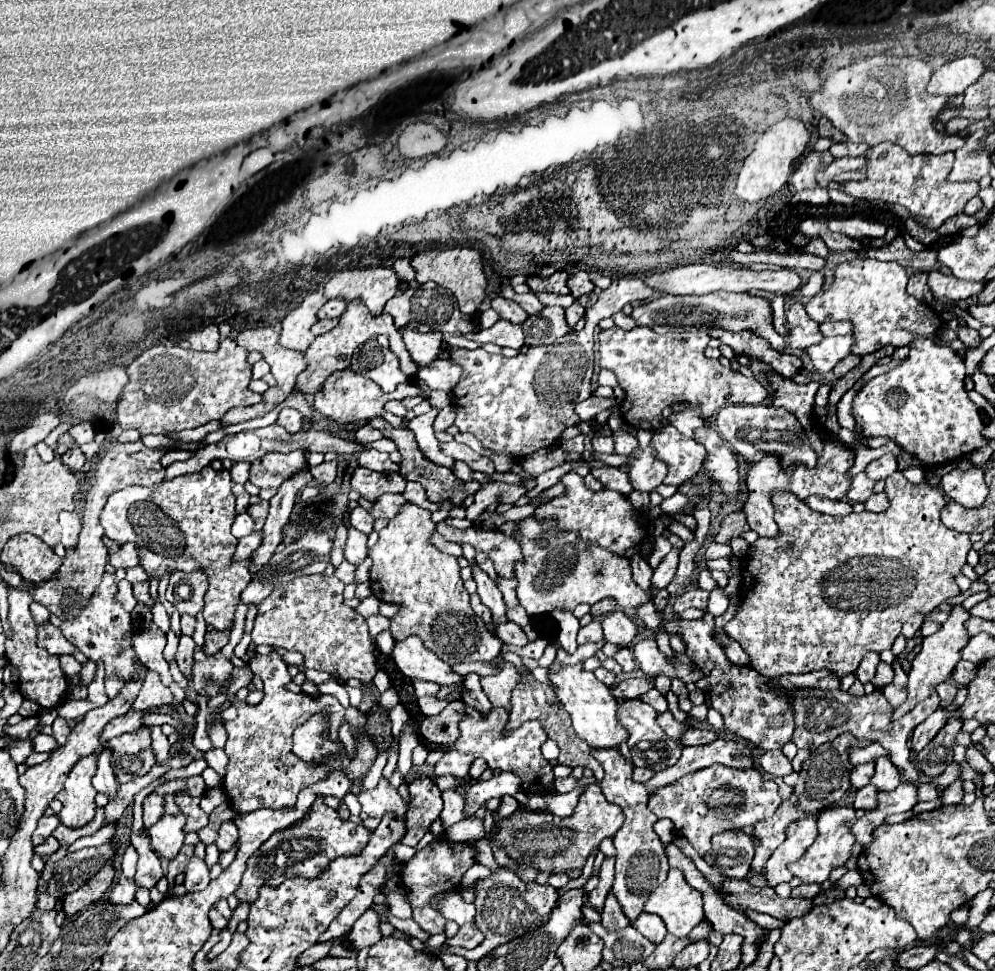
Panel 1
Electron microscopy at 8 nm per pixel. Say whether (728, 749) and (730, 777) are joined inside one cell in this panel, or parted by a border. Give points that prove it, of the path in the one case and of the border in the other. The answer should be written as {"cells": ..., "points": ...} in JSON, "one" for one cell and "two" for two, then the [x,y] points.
{"cells":"two","points":[[653,795],[658,793],[658,789],[671,785],[679,780],[679,778],[703,770],[703,768],[714,766],[715,764],[738,769],[754,767]]}

